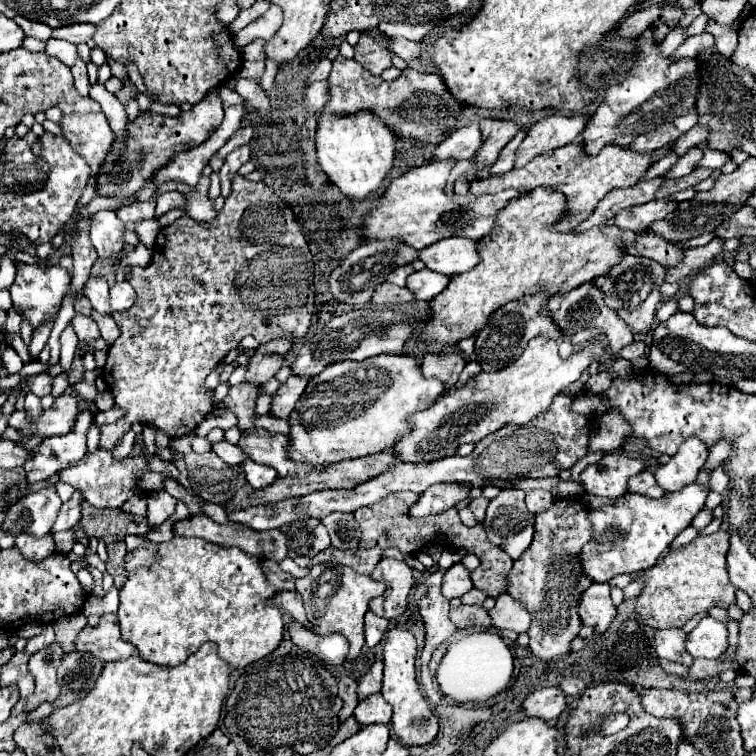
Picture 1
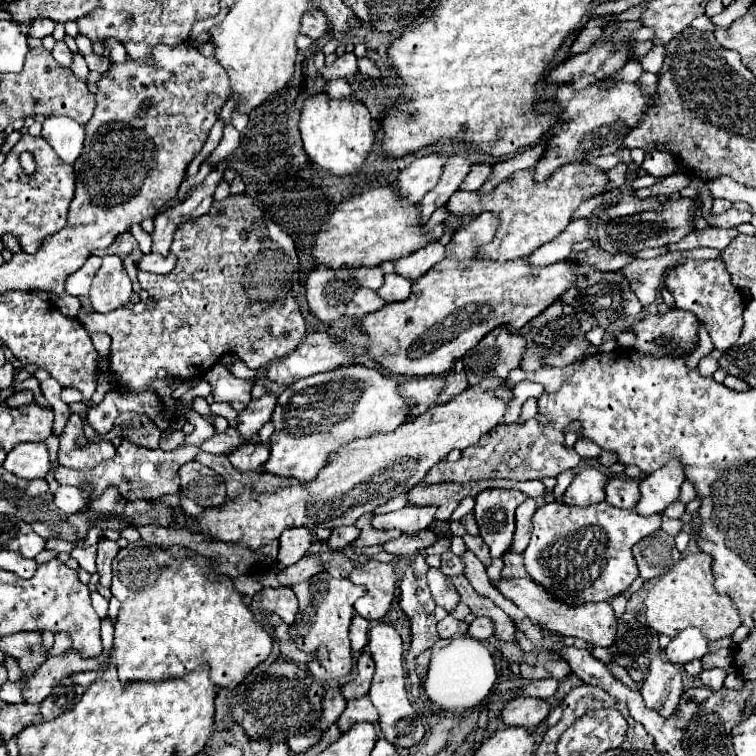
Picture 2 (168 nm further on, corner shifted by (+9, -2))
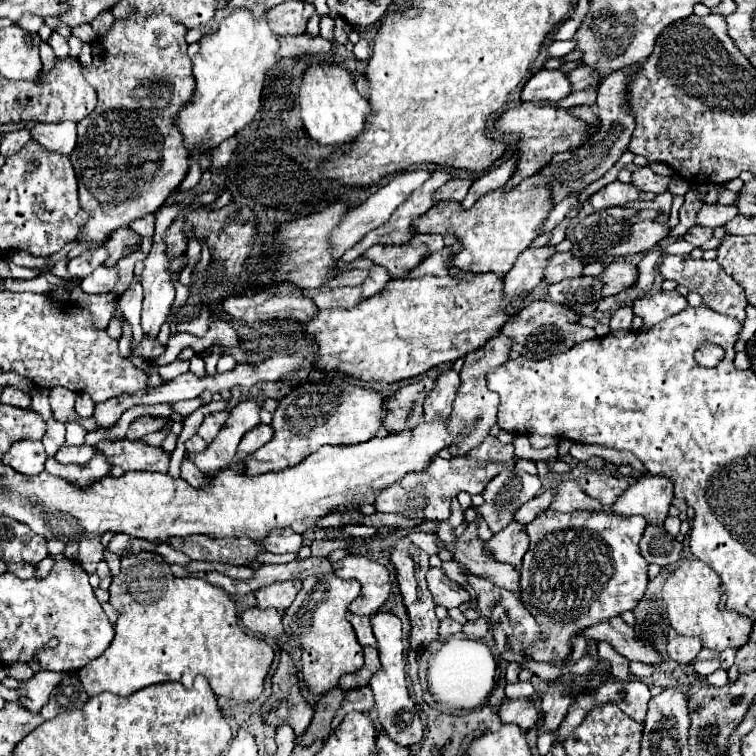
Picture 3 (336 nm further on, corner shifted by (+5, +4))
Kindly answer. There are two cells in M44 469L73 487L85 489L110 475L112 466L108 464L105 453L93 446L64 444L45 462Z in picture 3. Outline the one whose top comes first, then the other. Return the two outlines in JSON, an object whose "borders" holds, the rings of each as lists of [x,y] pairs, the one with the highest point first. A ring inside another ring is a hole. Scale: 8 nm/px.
{"borders":[[[[64,444],[57,450],[54,457],[60,464],[83,465],[88,463],[89,460],[97,454],[98,450],[93,446],[68,446],[67,444]]],[[[98,451],[97,455],[83,465],[60,464],[55,460],[55,457],[49,458],[45,462],[44,469],[53,474],[53,476],[66,480],[73,487],[85,489],[92,487],[97,481],[110,475],[109,471],[112,466],[108,464],[105,453]]]]}

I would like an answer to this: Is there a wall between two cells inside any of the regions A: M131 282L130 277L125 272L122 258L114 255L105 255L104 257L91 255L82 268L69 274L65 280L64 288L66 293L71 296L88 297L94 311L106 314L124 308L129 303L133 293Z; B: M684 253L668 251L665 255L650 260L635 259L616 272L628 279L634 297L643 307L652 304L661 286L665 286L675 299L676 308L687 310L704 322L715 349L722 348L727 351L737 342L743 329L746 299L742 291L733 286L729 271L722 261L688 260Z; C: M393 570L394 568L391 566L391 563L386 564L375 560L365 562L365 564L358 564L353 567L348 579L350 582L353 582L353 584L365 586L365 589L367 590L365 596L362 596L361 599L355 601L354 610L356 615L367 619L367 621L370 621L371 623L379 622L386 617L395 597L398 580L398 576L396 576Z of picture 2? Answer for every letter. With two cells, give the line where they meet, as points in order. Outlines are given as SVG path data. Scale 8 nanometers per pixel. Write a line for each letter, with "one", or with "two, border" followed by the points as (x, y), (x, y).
A: two, border (102, 257), (101, 264), (92, 277), (88, 296)
B: two, border (684, 259), (678, 261), (662, 277), (663, 284)
C: one

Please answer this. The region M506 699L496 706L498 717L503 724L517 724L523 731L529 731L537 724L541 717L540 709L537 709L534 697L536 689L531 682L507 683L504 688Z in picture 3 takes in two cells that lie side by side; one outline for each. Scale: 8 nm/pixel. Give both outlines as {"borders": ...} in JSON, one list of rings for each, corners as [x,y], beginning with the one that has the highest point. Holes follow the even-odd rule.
{"borders":[[[[513,682],[507,683],[504,688],[506,697],[509,699],[518,699],[523,697],[534,698],[536,696],[536,689],[533,689],[531,682]]],[[[534,698],[509,699],[496,706],[498,717],[503,724],[517,724],[523,731],[529,731],[541,717]]]]}

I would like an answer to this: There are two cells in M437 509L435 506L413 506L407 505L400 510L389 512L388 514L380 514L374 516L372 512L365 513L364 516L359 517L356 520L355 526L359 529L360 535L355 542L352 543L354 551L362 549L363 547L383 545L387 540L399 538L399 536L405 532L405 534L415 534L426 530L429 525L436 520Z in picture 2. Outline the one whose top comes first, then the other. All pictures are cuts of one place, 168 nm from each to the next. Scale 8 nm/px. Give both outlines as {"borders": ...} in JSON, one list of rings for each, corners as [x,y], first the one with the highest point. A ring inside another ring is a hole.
{"borders":[[[[407,505],[400,510],[374,516],[371,525],[376,530],[399,530],[405,534],[415,534],[426,530],[436,520],[437,509],[435,506]]],[[[368,512],[356,520],[355,526],[359,529],[360,535],[359,538],[352,543],[354,551],[360,548],[362,549],[363,547],[372,547],[378,544],[383,545],[387,540],[399,538],[402,534],[401,531],[395,529],[376,530],[376,528],[371,525],[372,518],[374,518],[374,515],[372,512]]]]}

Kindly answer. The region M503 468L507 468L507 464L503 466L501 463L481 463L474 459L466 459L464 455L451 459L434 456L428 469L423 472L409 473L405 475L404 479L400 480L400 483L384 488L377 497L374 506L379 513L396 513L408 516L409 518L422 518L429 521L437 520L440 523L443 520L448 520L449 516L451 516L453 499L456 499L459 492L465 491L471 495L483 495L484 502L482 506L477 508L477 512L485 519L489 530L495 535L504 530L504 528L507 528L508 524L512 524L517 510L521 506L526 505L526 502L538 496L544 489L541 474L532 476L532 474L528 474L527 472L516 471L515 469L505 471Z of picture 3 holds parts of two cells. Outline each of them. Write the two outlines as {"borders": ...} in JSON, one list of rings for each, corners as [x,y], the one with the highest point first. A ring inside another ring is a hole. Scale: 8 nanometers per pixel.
{"borders":[[[[434,456],[428,469],[423,472],[409,473],[400,483],[392,484],[382,490],[374,503],[379,513],[396,513],[409,518],[422,518],[438,523],[448,520],[452,512],[453,499],[459,492],[468,492],[471,495],[482,495],[487,483],[495,476],[503,472],[507,464],[481,463],[474,459],[466,459],[466,456],[457,456],[451,459],[443,459]]],[[[515,469],[504,470],[487,483],[482,493],[484,502],[477,512],[485,519],[489,530],[498,534],[513,523],[521,506],[543,491],[542,483],[541,474],[532,476]]]]}

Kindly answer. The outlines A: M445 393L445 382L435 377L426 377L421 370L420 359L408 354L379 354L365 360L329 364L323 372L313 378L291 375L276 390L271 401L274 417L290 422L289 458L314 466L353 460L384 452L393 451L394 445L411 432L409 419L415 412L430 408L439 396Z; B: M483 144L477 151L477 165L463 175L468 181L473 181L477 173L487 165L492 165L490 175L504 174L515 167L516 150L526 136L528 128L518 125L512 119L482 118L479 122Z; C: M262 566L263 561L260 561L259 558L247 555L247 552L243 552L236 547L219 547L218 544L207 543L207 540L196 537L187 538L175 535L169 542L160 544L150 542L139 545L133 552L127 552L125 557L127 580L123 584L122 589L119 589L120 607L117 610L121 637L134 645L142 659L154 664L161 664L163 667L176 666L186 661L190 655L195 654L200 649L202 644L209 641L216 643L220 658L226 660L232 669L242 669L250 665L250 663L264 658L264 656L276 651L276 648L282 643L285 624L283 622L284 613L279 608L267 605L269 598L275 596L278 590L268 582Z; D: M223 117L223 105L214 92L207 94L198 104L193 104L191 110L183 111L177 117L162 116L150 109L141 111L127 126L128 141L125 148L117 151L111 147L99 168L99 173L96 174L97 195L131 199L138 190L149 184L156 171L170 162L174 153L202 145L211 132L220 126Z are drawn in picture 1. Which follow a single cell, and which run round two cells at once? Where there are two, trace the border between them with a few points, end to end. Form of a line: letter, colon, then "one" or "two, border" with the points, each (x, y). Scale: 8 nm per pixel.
A: two, border (309, 379), (298, 399), (287, 418)
B: two, border (520, 126), (518, 131), (500, 150), (492, 165)
C: one
D: one

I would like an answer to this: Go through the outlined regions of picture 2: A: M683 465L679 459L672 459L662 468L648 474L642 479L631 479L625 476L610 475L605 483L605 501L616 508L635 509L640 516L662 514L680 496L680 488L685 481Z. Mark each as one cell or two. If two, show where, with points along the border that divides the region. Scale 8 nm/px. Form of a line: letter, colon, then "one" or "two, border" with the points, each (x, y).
A: two, border (640, 479), (638, 483), (640, 495), (633, 506), (634, 508)

